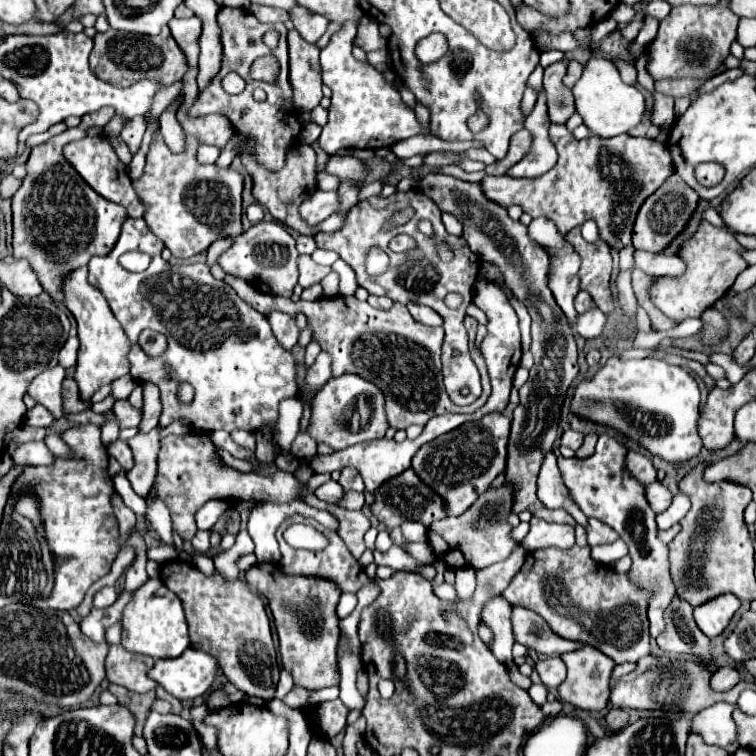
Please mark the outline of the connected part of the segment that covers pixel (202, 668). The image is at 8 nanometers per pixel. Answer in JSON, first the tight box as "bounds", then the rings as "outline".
{"bounds":[147,649,217,701],"outline":[[[187,649],[175,659],[157,659],[147,675],[167,693],[185,701],[209,693],[217,671],[217,659],[203,651]]]}

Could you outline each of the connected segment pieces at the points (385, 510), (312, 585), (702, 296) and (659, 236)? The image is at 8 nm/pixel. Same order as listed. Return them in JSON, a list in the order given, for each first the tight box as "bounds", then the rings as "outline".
[{"bounds":[371,469,447,529],"outline":[[[411,469],[403,471],[395,479],[389,479],[387,483],[383,483],[383,487],[379,487],[379,493],[375,493],[375,497],[377,497],[377,501],[375,501],[375,505],[371,505],[371,511],[389,529],[399,527],[403,521],[419,521],[425,527],[429,527],[431,521],[447,515],[443,499],[435,491],[431,491],[425,483],[421,483],[421,479],[417,479],[417,475]]]},{"bounds":[245,563,341,689],"outline":[[[257,563],[245,573],[245,579],[251,589],[267,597],[279,637],[281,661],[283,667],[293,673],[295,685],[303,689],[339,685],[339,667],[335,655],[339,639],[339,617],[335,615],[341,595],[339,587],[335,587],[335,583],[327,583],[327,579],[283,575],[277,563]]]},{"bounds":[649,221,747,325],"outline":[[[701,221],[697,233],[687,239],[677,251],[677,255],[687,265],[685,273],[681,277],[655,277],[653,285],[649,287],[653,305],[677,325],[689,317],[701,317],[707,307],[713,307],[733,287],[737,275],[747,267],[743,251],[745,247],[737,243],[731,231],[713,227],[709,221]]]},{"bounds":[633,173,699,253],"outline":[[[673,173],[671,179],[667,179],[653,195],[649,195],[645,199],[645,203],[641,205],[637,217],[635,217],[635,225],[633,225],[633,245],[635,249],[643,249],[643,251],[651,251],[651,253],[659,253],[667,243],[671,243],[673,237],[677,237],[679,231],[683,231],[685,223],[689,221],[691,213],[695,211],[699,201],[699,195],[677,175]]]}]

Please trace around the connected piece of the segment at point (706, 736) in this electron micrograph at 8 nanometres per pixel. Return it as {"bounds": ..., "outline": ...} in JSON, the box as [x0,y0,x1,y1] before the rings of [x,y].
{"bounds":[689,703,739,755],"outline":[[[715,703],[691,719],[689,733],[699,735],[709,745],[719,745],[733,755],[739,749],[739,743],[735,743],[735,721],[731,713],[733,705]]]}

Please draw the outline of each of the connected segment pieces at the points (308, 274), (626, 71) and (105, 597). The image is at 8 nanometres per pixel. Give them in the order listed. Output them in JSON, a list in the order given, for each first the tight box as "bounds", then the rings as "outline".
[{"bounds":[299,255,331,289],"outline":[[[301,255],[299,257],[299,285],[303,289],[315,285],[315,283],[321,283],[321,279],[325,275],[331,273],[331,267],[323,267],[323,265],[317,265],[309,255]]]},{"bounds":[615,61,637,85],"outline":[[[619,61],[615,63],[619,73],[621,73],[621,79],[627,83],[627,85],[637,85],[637,69],[633,63],[627,63],[627,61]]]},{"bounds":[93,587,117,607],"outline":[[[103,587],[101,591],[97,591],[95,593],[95,599],[93,599],[93,607],[109,607],[109,605],[113,605],[115,603],[115,599],[117,599],[117,591],[115,591],[115,587]]]}]

